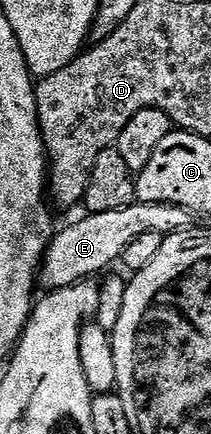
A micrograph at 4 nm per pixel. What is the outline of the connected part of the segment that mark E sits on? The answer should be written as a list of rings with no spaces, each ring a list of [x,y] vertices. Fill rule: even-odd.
[[[138,202],[129,205],[121,210],[105,210],[104,212],[93,212],[84,215],[84,220],[79,220],[76,224],[71,224],[68,228],[60,227],[51,238],[51,244],[47,247],[47,252],[43,256],[43,263],[39,265],[37,277],[40,285],[44,284],[44,289],[64,288],[73,286],[79,280],[89,280],[106,273],[111,263],[122,261],[125,246],[133,242],[141,234],[149,234],[149,230],[157,230],[157,234],[163,237],[180,232],[192,227],[193,216],[186,208],[173,206],[172,204],[140,204]]]

